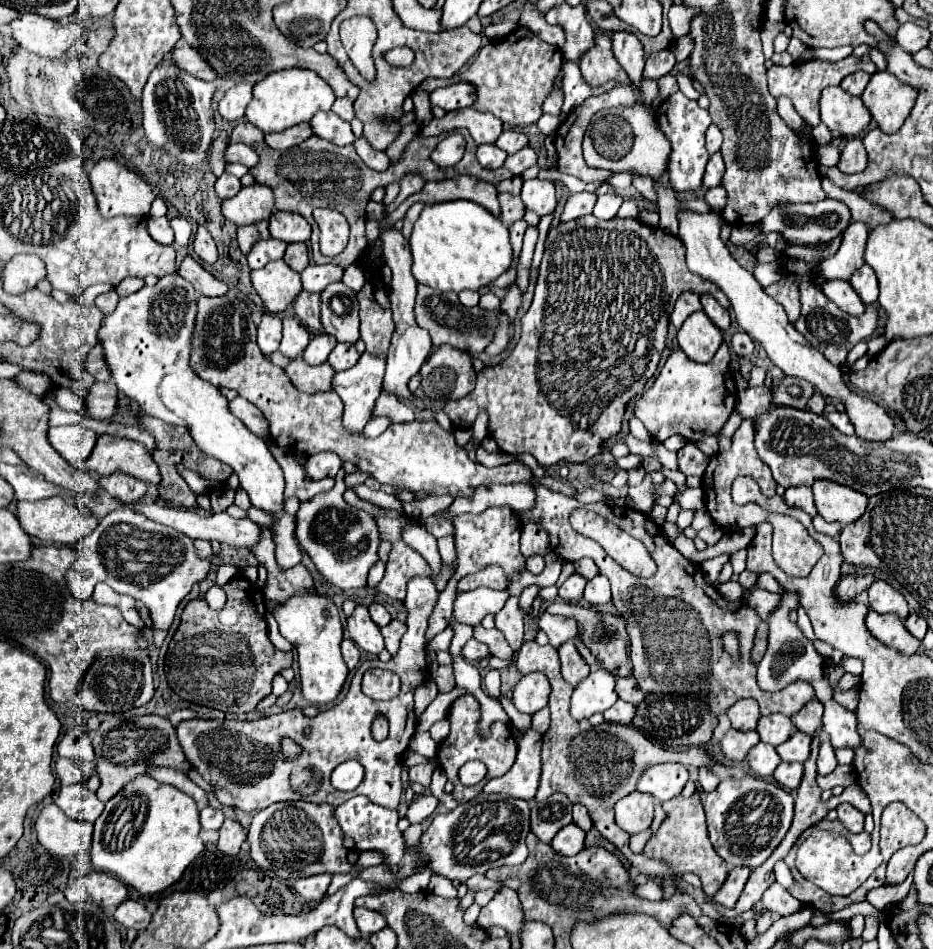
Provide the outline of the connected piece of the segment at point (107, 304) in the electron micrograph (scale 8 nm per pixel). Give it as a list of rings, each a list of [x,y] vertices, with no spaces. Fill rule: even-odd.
[[[112,289],[112,291],[108,291],[108,293],[104,293],[104,295],[98,295],[96,297],[96,301],[94,301],[94,305],[104,313],[104,315],[110,315],[114,309],[116,309],[116,303],[118,303],[118,293]]]

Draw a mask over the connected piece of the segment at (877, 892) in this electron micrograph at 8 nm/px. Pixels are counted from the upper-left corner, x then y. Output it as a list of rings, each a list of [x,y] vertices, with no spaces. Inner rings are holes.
[[[913,872],[909,874],[904,883],[898,886],[881,886],[871,890],[866,900],[876,909],[881,910],[887,904],[897,904],[905,898],[913,884]]]

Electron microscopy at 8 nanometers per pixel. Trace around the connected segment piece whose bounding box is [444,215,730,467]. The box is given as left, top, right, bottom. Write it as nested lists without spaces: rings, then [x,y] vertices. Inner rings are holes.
[[[586,215],[582,219],[574,219],[570,223],[556,225],[546,237],[546,249],[544,249],[544,257],[542,257],[540,271],[538,271],[538,283],[536,283],[534,299],[532,299],[528,313],[522,317],[522,335],[518,339],[518,345],[514,347],[514,351],[510,353],[508,359],[504,359],[502,363],[498,363],[494,367],[480,371],[474,391],[470,395],[458,399],[458,401],[448,401],[444,405],[444,413],[450,417],[454,427],[470,429],[474,425],[480,409],[484,409],[488,413],[488,437],[492,437],[498,443],[498,447],[508,455],[532,453],[542,467],[550,467],[550,465],[562,463],[562,461],[568,461],[568,463],[588,461],[590,457],[602,453],[602,445],[608,439],[614,439],[620,433],[626,405],[630,403],[632,397],[636,397],[644,389],[646,381],[656,373],[660,355],[664,351],[666,329],[668,329],[668,323],[670,323],[670,315],[674,311],[674,303],[676,303],[678,295],[684,293],[684,291],[692,291],[696,295],[710,293],[710,295],[716,297],[718,303],[722,303],[722,307],[726,307],[726,309],[730,307],[730,301],[726,299],[726,295],[722,291],[718,291],[718,287],[714,287],[714,283],[710,283],[708,279],[702,279],[702,277],[688,271],[682,241],[678,237],[662,231],[662,229],[646,227],[636,219],[602,221],[602,219],[596,219],[594,215]]]

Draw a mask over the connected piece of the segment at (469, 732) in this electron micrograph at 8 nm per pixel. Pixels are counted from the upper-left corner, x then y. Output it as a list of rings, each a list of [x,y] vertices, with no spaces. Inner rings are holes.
[[[466,693],[462,697],[458,697],[454,703],[452,703],[452,709],[450,709],[450,735],[440,743],[440,749],[438,749],[438,763],[440,767],[444,769],[444,773],[448,775],[448,779],[454,783],[454,791],[452,791],[452,797],[458,801],[458,803],[466,803],[470,799],[474,799],[480,791],[482,791],[482,785],[492,779],[492,777],[502,777],[504,773],[510,771],[514,759],[516,759],[516,741],[508,729],[506,723],[494,723],[492,725],[492,733],[488,739],[478,739],[478,733],[476,733],[476,725],[478,725],[478,719],[480,719],[480,703],[474,695]],[[466,761],[482,761],[486,767],[488,767],[488,773],[486,777],[474,785],[474,787],[466,787],[460,783],[458,779],[458,769],[466,763]]]

